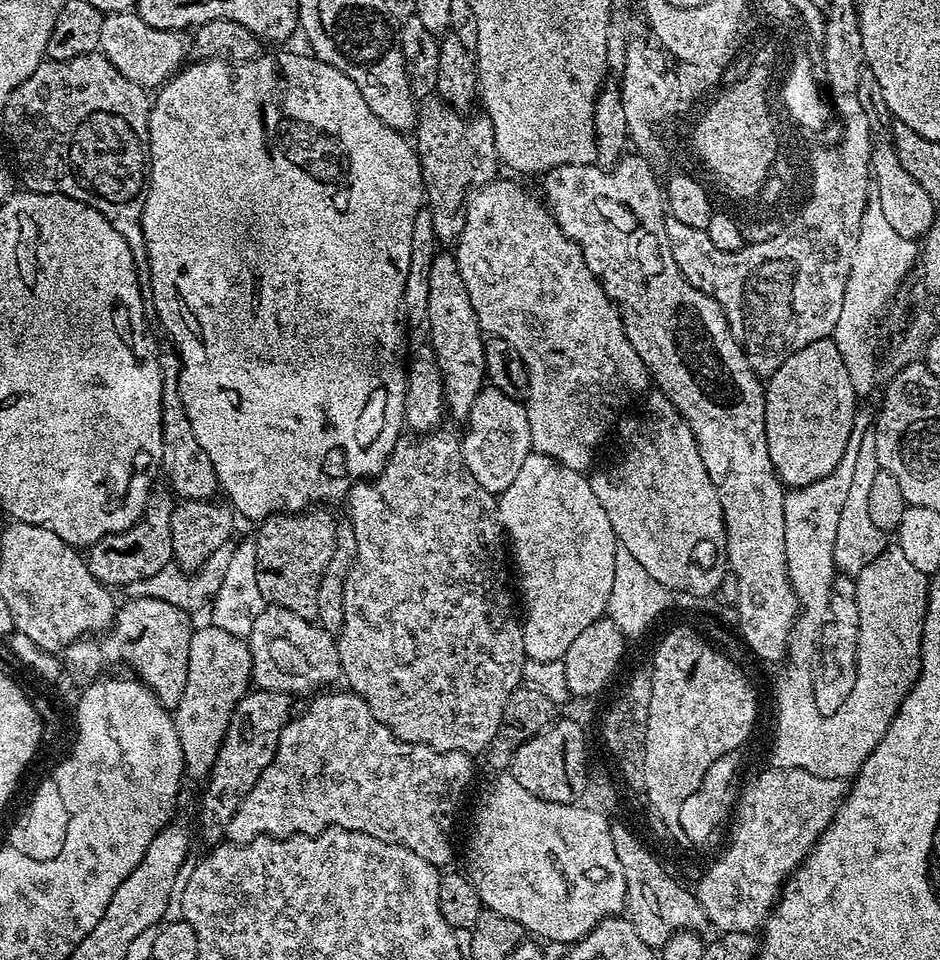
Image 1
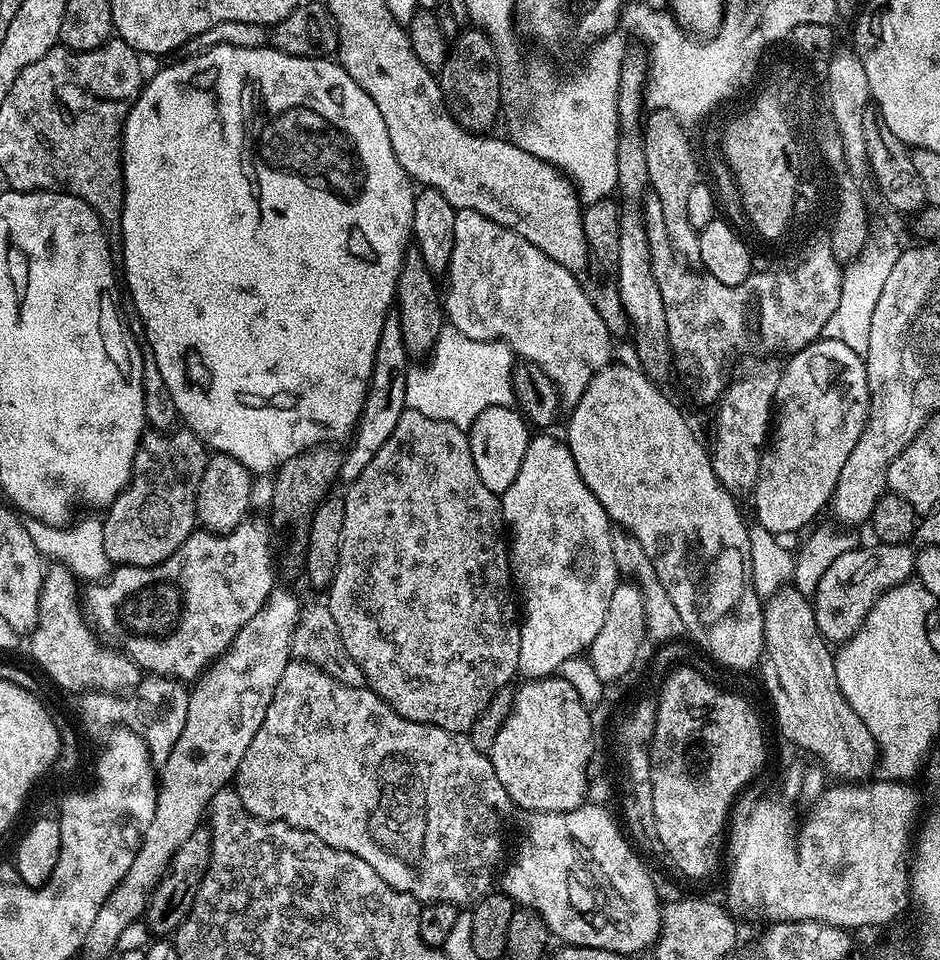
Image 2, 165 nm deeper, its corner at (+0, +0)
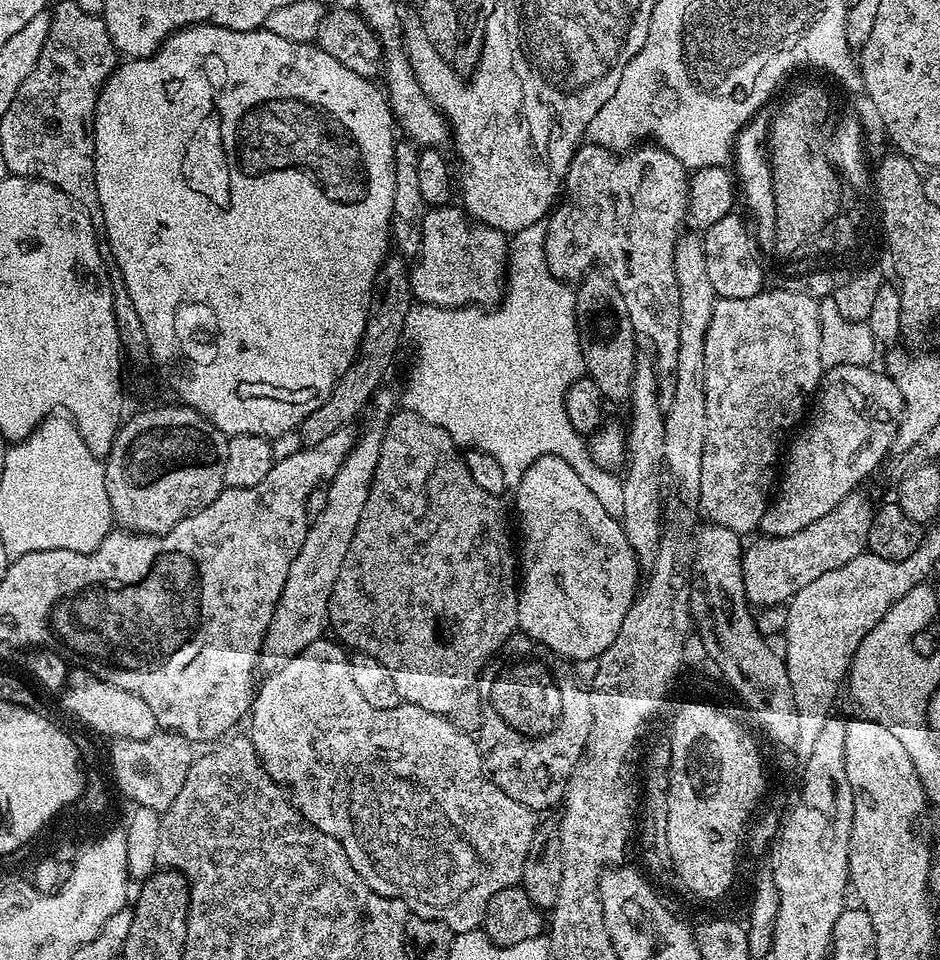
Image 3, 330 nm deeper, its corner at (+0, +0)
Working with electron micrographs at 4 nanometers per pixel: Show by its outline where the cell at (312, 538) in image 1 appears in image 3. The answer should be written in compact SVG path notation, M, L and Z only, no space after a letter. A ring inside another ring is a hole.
M399 254L385 256L372 287L372 297L366 314L366 330L362 330L360 339L360 351L346 374L342 374L342 378L334 382L330 398L326 398L326 402L322 402L322 406L318 406L314 414L310 414L300 423L298 431L305 445L322 442L326 434L334 434L334 430L349 427L353 423L352 419L363 408L369 407L372 397L385 383L384 372L390 371L396 360L400 335L405 335L406 332L406 314L412 309L413 303L409 263Z

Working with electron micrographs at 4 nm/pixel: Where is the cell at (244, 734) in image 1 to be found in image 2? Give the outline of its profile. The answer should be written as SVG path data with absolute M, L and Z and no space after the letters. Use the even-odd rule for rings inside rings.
M201 824L178 846L178 850L168 863L168 869L164 876L152 889L148 898L148 907L144 909L143 919L148 925L148 931L153 937L171 937L182 926L182 922L190 914L194 906L194 898L202 886L202 878L206 878L206 870L210 866L210 854L212 853L212 832L207 825Z

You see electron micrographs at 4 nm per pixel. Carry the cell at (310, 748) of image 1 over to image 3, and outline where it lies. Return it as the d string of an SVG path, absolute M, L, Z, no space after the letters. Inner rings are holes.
M321 638L310 642L306 650L287 657L279 665L277 672L263 677L257 687L250 709L252 732L250 739L254 750L258 754L261 766L270 774L275 784L285 789L292 801L292 805L309 820L314 827L322 830L334 842L346 850L346 858L350 858L350 866L358 870L358 874L378 894L395 896L397 900L406 902L409 913L422 918L444 920L450 926L453 934L475 932L484 923L486 906L490 906L490 898L498 894L498 890L515 888L522 878L522 870L526 866L528 857L533 855L536 840L537 813L531 808L522 806L522 802L514 802L488 777L484 768L484 757L479 743L469 733L458 730L447 715L422 710L422 706L401 703L390 710L378 710L370 706L366 698L362 698L358 686L354 686L354 672L349 657L344 656L345 649L335 639Z

